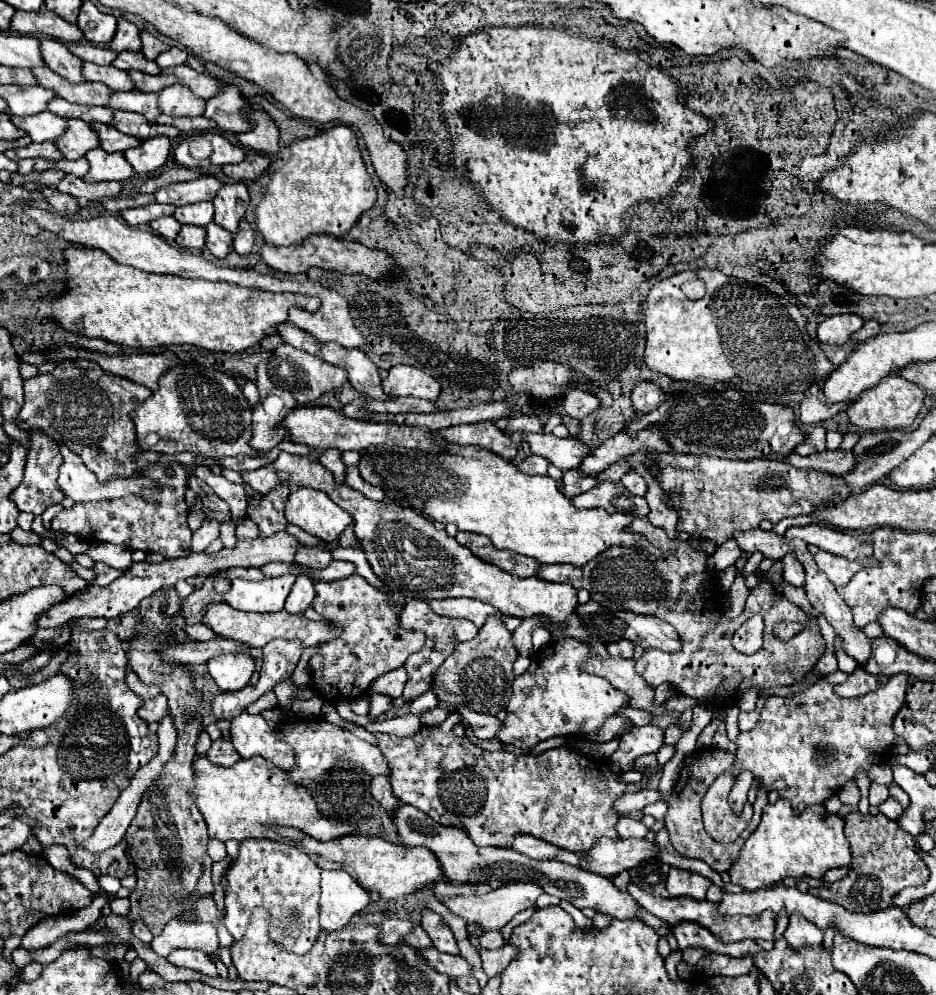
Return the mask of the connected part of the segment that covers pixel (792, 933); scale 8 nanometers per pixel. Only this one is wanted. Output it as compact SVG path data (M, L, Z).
M800 913L790 915L790 923L788 923L784 937L794 949L800 949L804 945L820 945L822 943L822 931L816 925L812 925L808 919L800 917Z

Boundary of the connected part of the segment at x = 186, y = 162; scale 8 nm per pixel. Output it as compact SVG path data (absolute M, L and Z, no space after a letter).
M194 137L184 139L184 141L182 141L182 143L176 147L176 151L174 151L176 161L178 161L180 165L184 165L184 167L200 167L200 161L192 159L192 157L190 157L190 153L188 153L188 143L190 143L192 139L194 139Z

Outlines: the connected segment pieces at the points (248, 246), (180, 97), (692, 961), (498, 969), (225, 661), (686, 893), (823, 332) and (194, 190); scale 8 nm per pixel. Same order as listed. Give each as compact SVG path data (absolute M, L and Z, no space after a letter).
M242 219L240 227L238 227L238 233L234 235L234 251L240 253L240 255L252 253L254 241L256 241L256 233L254 233L252 225L246 219Z
M170 85L160 91L160 107L162 113L172 117L198 117L204 113L204 99L196 97L186 85Z
M688 947L688 949L682 951L682 961L688 963L688 965L696 965L706 955L708 955L708 951L702 949L702 947Z
M504 945L496 951L480 951L486 975L494 977L496 973L502 973L502 969L514 959L514 955L516 955L516 949L512 945Z
M246 653L222 655L208 663L208 673L222 691L238 691L250 681L254 673L254 659Z
M670 867L668 877L666 877L666 889L672 893L672 897L704 899L710 883L712 881L708 877L702 877L698 873L678 869L678 867Z
M834 315L818 325L818 339L830 345L844 345L862 325L864 321L858 315Z
M200 177L188 183L174 183L168 187L162 187L156 193L158 203L172 203L176 207L200 203L200 201L212 201L216 193L220 191L220 181L216 177Z

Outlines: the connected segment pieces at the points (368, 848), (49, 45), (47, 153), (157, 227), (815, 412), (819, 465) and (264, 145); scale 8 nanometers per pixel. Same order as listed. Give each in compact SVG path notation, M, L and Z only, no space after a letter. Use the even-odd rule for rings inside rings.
M276 829L282 837L292 837L292 841L300 843L306 851L318 853L334 863L342 863L350 867L358 875L358 883L366 891L378 891L382 899L398 899L408 893L416 893L418 889L424 889L428 885L434 885L436 881L444 879L444 873L440 869L440 863L436 861L436 855L430 849L424 847L406 847L406 845L394 845L390 841L384 841L380 837L364 837L364 835L348 835L332 841L316 841L296 829Z
M42 39L42 57L46 65L68 79L70 83L82 83L82 61L68 51L68 47L56 39Z
M44 141L44 143L32 143L28 147L22 147L22 149L10 149L6 151L6 155L14 161L22 161L22 159L36 159L36 157L42 157L42 159L62 159L62 153L56 149L56 145L52 141Z
M160 217L160 219L154 219L154 221L150 223L150 227L152 227L158 235L162 235L166 241L174 241L182 225L180 225L174 217Z
M816 393L808 399L804 399L800 403L800 421L802 423L818 423L818 421L824 421L824 419L830 419L834 417L840 409L844 409L848 403L836 403L836 405L828 405L824 393Z
M842 449L814 453L814 455L808 455L808 457L802 457L798 453L790 453L786 457L778 455L776 459L792 463L798 469L820 469L820 471L826 471L826 473L832 473L832 475L850 473L852 465L856 465L854 453L852 451L842 451Z
M248 109L246 115L250 121L254 121L254 129L248 133L240 133L238 135L240 143L252 151L276 155L280 151L280 145L278 145L280 131L272 121L272 117L266 111L254 111L254 109Z

